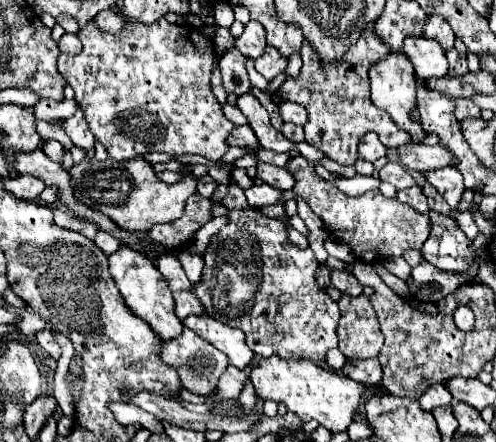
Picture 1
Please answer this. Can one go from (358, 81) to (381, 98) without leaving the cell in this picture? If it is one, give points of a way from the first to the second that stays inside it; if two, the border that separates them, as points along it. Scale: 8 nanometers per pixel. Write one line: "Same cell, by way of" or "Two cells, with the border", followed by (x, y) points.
Two cells, with the border (389, 51), (387, 56), (380, 58), (369, 69), (370, 100), (376, 108), (385, 110), (396, 126), (410, 133), (413, 143)

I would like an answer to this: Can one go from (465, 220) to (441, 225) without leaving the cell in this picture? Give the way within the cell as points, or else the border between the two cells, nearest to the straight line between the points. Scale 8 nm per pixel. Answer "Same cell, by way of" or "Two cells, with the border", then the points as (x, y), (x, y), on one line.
Two cells, with the border (454, 214), (455, 220), (459, 228), (467, 235), (467, 237), (470, 240), (472, 240)

